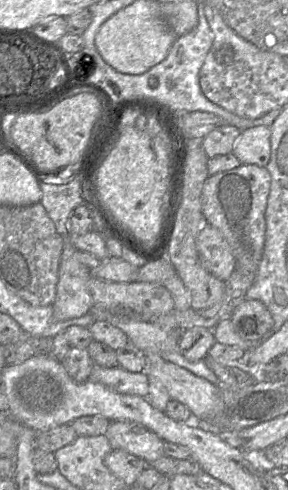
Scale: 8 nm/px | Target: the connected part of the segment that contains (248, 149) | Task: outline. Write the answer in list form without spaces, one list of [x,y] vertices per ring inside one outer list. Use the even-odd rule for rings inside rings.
[[[256,126],[241,130],[232,152],[241,164],[266,167],[271,156],[270,127]]]

